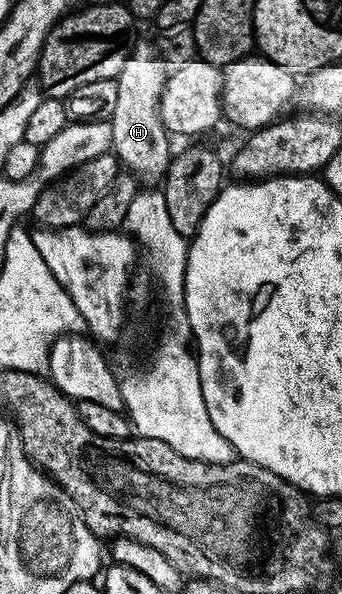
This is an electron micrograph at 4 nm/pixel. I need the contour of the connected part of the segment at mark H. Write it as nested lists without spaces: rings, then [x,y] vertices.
[[[137,43],[126,58],[120,75],[116,77],[118,102],[114,105],[112,126],[112,152],[117,161],[144,186],[156,186],[168,173],[168,164],[174,155],[168,131],[162,126],[160,99],[168,81],[169,65],[160,56],[157,45]]]

